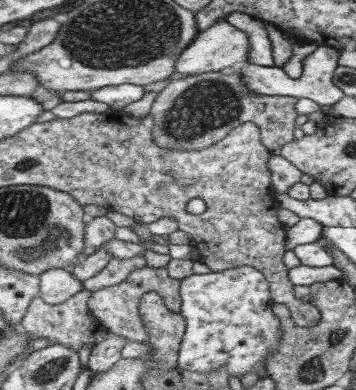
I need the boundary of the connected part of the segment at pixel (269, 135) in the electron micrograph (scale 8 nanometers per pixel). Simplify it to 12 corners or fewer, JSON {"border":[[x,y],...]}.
{"border":[[236,66],[156,93],[151,138],[201,150],[244,122],[277,152],[296,98],[247,90]]}

